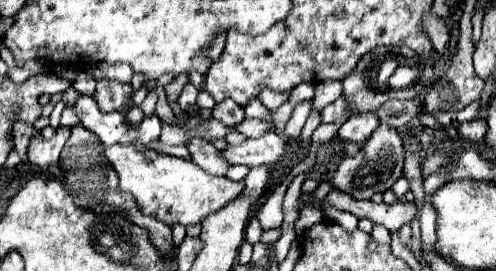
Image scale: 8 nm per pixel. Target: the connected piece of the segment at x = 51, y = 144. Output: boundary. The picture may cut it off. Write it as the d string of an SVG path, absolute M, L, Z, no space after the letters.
M63 126L57 130L55 138L51 138L51 140L45 140L41 136L33 136L31 144L29 144L29 150L27 150L29 162L37 164L41 168L57 164L61 148L63 148L67 138L69 138L69 128L63 128Z

